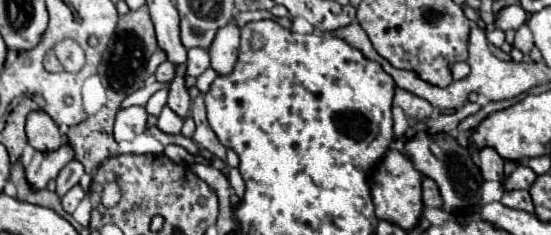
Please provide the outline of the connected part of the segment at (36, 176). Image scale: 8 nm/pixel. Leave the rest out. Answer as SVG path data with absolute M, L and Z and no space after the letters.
M66 142L56 152L36 152L30 166L26 168L28 182L32 182L32 186L36 186L36 190L46 188L50 178L56 178L56 174L60 174L60 170L70 160L72 160L72 148Z

